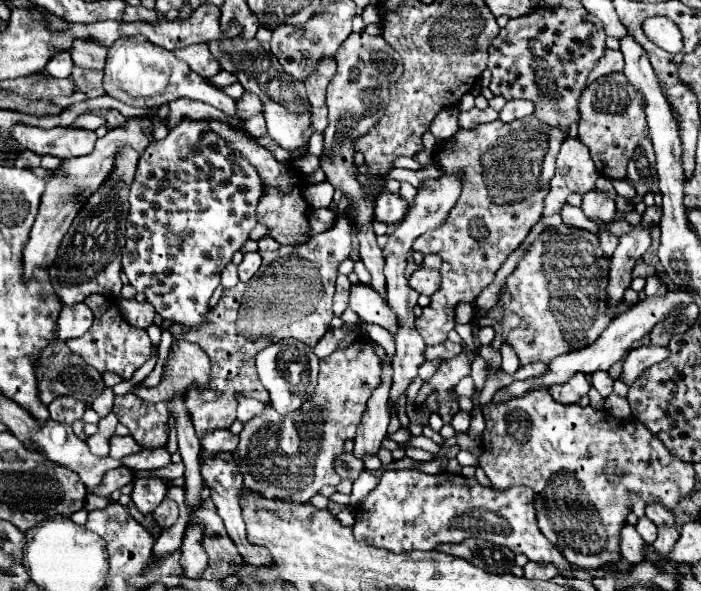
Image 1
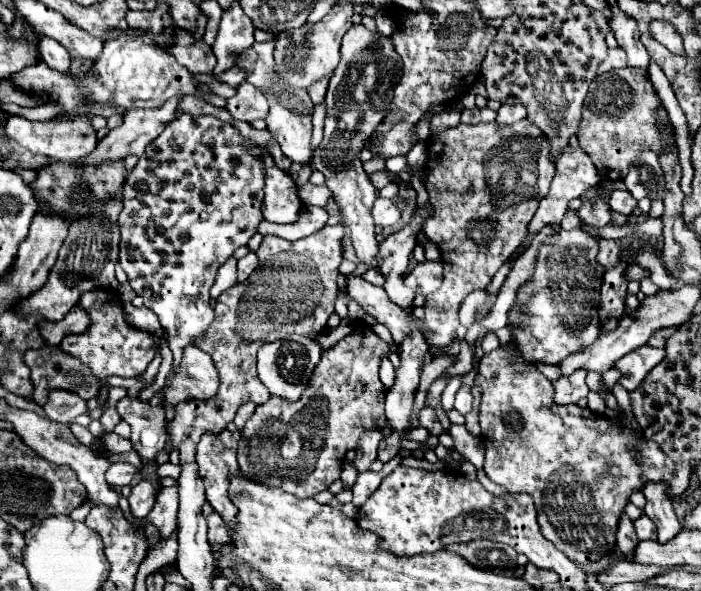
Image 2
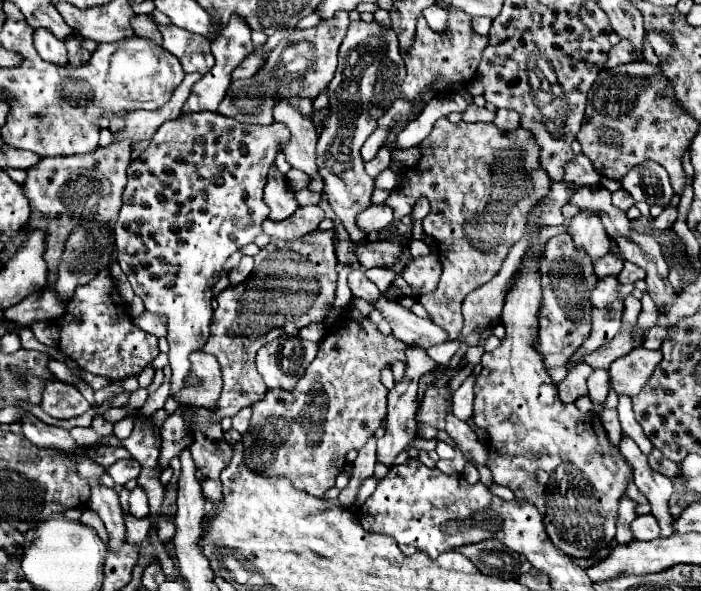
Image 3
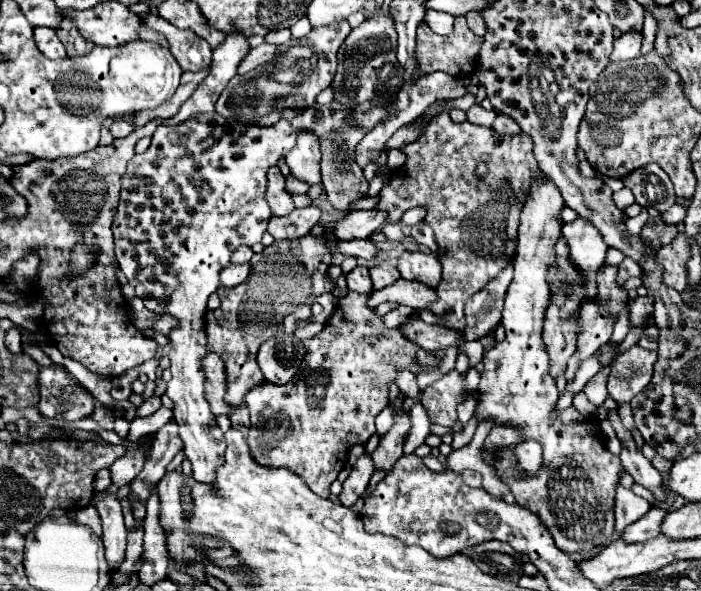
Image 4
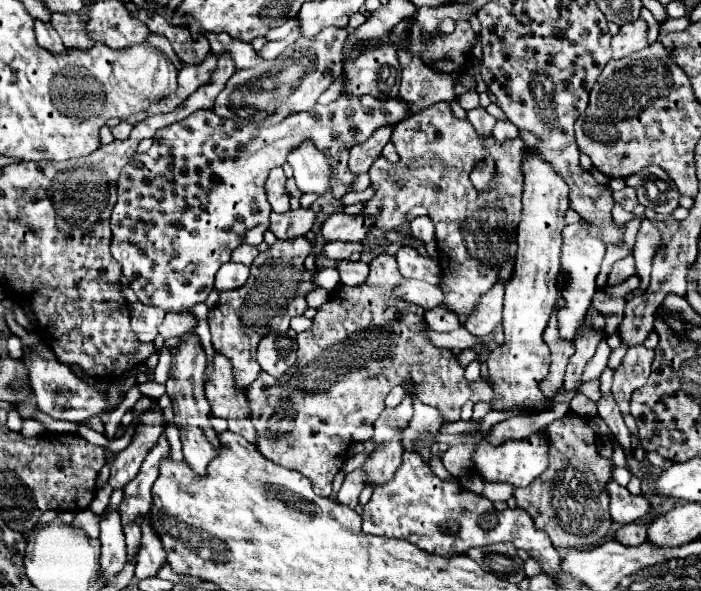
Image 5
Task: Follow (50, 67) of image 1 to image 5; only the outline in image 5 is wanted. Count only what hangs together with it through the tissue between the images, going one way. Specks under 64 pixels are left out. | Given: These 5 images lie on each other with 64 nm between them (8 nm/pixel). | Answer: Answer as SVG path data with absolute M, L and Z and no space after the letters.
M34 22L34 30L36 30L36 40L42 48L50 50L50 52L62 52L64 44L60 40L60 34L54 30L54 26L50 22Z

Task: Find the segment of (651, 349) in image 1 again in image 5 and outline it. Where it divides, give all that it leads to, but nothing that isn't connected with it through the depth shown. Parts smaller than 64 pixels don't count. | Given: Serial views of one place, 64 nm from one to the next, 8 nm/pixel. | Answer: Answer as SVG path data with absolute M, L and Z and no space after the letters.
M632 346L628 348L622 364L614 370L616 378L612 384L612 394L616 398L616 404L620 406L624 421L628 426L631 434L637 438L637 448L634 457L638 462L645 460L645 450L639 438L636 419L630 415L630 394L644 386L644 382L650 376L650 364L654 358L654 350L648 350L644 346Z

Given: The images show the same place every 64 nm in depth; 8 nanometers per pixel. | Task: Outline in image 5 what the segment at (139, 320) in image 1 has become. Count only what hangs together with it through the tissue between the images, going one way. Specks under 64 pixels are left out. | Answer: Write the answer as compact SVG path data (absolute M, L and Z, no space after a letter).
M168 312L162 326L160 326L160 336L164 340L174 338L174 336L182 336L186 330L196 330L198 326L198 318L194 314L176 314L176 312Z

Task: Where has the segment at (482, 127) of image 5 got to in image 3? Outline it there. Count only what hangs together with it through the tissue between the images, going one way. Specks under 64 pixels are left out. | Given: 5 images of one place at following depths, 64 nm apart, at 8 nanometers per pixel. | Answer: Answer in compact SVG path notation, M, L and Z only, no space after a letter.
M470 104L466 108L466 112L462 114L462 120L464 122L492 122L494 120L494 112L486 110L486 108L478 108L476 104Z

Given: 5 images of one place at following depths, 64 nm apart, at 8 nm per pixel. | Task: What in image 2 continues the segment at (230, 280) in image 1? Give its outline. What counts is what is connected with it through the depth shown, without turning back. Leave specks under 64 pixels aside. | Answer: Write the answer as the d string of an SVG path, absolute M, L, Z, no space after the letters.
M232 256L218 269L215 283L210 289L211 298L217 299L222 292L232 288L234 284L236 284L236 258Z

